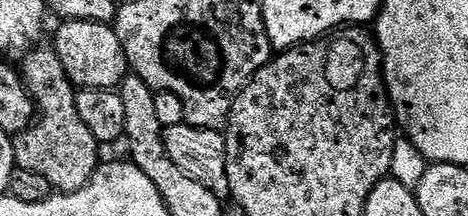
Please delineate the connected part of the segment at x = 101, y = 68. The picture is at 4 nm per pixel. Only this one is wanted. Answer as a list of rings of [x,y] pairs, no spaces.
[[[66,22],[60,23],[57,35],[51,39],[54,52],[63,64],[63,72],[73,82],[74,87],[103,88],[117,90],[123,79],[130,73],[129,61],[119,44],[119,36],[112,25],[103,22]]]

